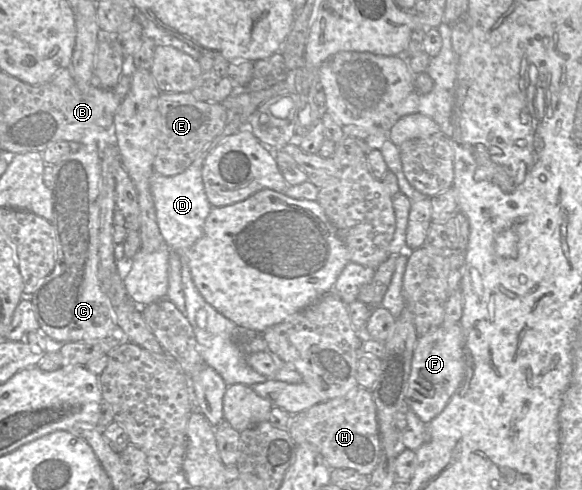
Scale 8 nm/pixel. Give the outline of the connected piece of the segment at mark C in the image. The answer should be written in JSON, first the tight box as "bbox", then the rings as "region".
{"bbox":[29,143,117,343],"region":[[[96,143],[83,145],[78,152],[69,155],[54,166],[54,188],[52,190],[53,210],[52,225],[56,231],[56,260],[52,272],[37,284],[34,293],[29,297],[33,305],[39,328],[53,341],[58,343],[76,342],[84,340],[99,340],[111,336],[117,324],[116,315],[110,300],[102,288],[99,280],[99,226],[100,226],[100,181],[101,181],[101,159]]]}

